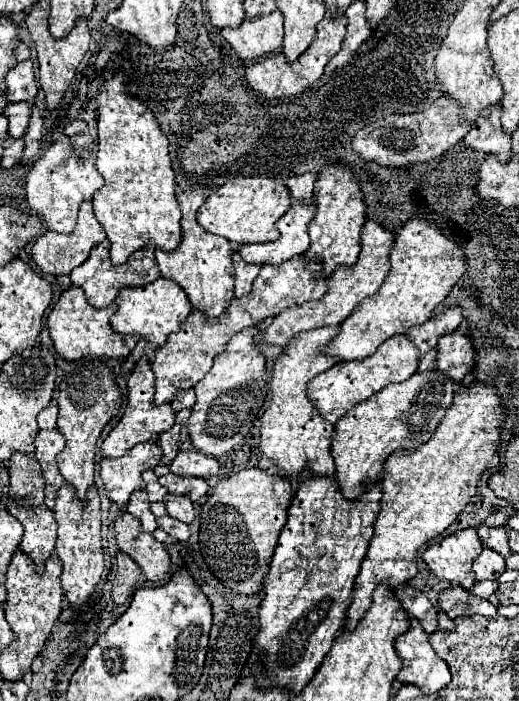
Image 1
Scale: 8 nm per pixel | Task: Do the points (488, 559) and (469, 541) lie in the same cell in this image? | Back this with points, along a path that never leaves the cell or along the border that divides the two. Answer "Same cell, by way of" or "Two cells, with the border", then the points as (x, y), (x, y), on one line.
Two cells, with the border (476, 581), (476, 574), (473, 570), (472, 565), (473, 562), (479, 557), (479, 554), (481, 554), (482, 552), (482, 544)

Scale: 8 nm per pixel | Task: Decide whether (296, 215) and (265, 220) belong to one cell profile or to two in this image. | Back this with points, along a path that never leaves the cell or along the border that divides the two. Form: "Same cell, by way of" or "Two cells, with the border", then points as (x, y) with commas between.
Two cells, with the border (237, 245), (277, 240), (280, 236), (279, 221), (283, 214), (291, 207), (293, 200)

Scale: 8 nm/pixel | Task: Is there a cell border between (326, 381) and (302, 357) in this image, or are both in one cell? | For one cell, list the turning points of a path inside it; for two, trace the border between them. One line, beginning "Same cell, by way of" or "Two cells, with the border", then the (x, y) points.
Two cells, with the border (334, 425), (321, 418), (319, 411), (309, 400), (306, 387), (317, 374), (326, 372), (331, 366), (338, 364), (338, 361)

